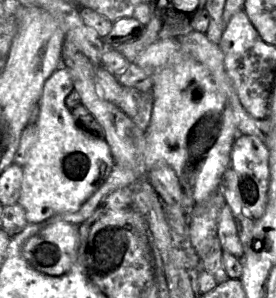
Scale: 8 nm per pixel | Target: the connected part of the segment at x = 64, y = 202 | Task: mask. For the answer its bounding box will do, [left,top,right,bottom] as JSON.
[18,66,115,223]

